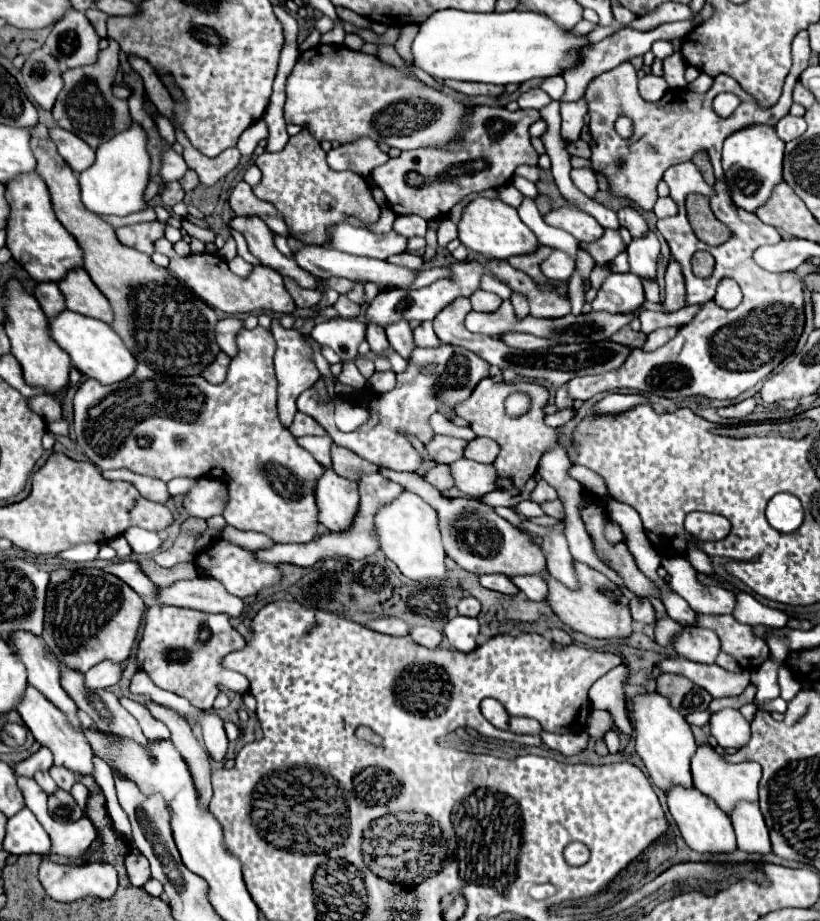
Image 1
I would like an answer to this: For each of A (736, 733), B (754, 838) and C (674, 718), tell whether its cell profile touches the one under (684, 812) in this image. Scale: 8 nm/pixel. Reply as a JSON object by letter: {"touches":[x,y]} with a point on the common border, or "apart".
{"A":"apart","B":{"touches":[733,830]},"C":{"touches":[680,786]}}

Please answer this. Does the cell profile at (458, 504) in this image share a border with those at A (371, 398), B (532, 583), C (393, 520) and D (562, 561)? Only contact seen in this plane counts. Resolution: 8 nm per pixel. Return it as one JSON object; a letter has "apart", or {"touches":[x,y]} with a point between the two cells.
{"A":{"touches":[396,470]},"B":{"touches":[526,574]},"C":{"touches":[435,513]},"D":{"touches":[543,555]}}

